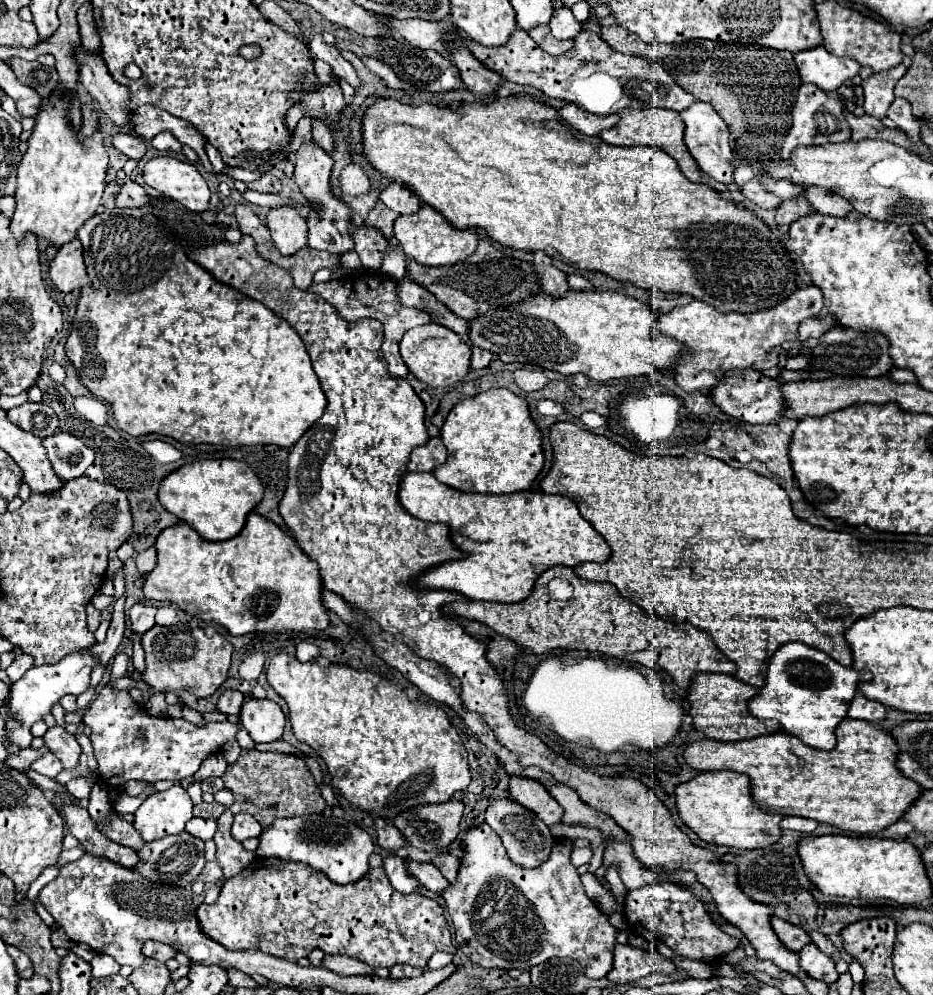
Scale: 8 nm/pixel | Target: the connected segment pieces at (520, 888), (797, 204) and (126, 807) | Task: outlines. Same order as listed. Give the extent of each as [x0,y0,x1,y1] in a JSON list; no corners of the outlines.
[[442,823,618,979],[776,197,816,225],[114,787,157,816]]

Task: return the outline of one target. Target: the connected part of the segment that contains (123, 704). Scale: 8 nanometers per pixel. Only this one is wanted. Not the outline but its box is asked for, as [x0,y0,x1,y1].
[84,683,238,787]

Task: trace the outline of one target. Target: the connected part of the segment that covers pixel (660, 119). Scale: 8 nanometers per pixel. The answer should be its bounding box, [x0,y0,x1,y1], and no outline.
[600,109,702,181]

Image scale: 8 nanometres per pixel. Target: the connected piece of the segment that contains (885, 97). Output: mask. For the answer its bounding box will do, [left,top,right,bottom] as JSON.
[864,65,906,119]

